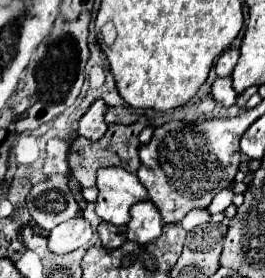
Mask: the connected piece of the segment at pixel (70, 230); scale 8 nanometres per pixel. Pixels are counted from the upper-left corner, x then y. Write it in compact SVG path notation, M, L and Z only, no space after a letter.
M75 216L49 232L49 250L55 254L67 254L85 246L93 236L89 222L83 216Z

